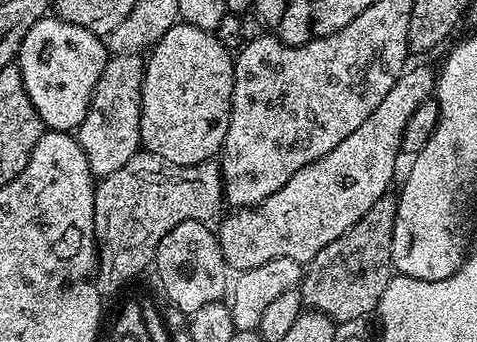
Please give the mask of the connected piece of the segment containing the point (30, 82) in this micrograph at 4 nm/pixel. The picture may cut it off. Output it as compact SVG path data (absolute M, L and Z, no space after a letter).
M57 17L36 21L28 30L17 55L16 65L24 77L24 87L32 105L40 113L43 128L52 131L77 132L90 108L92 93L108 58L101 38L80 25L72 25Z

